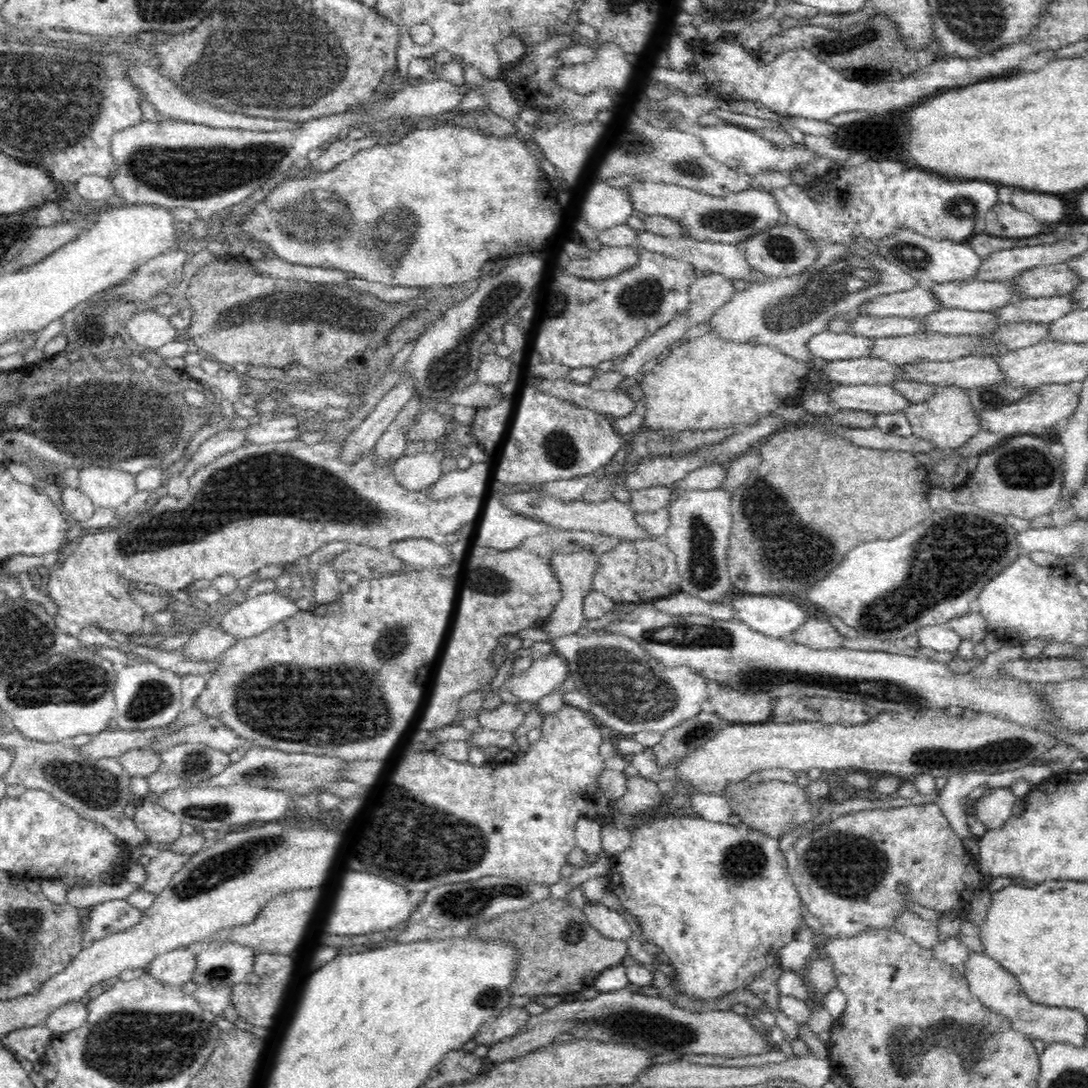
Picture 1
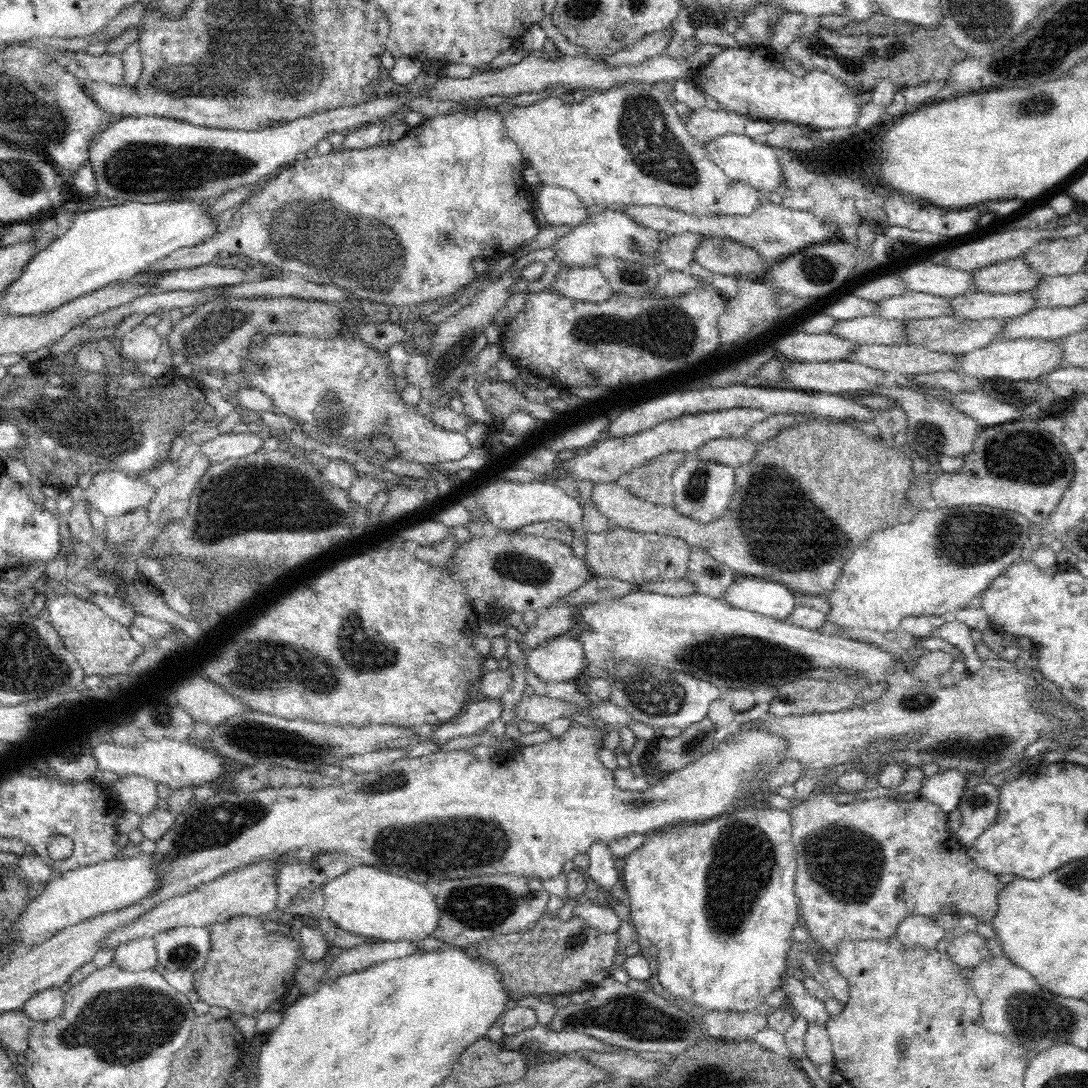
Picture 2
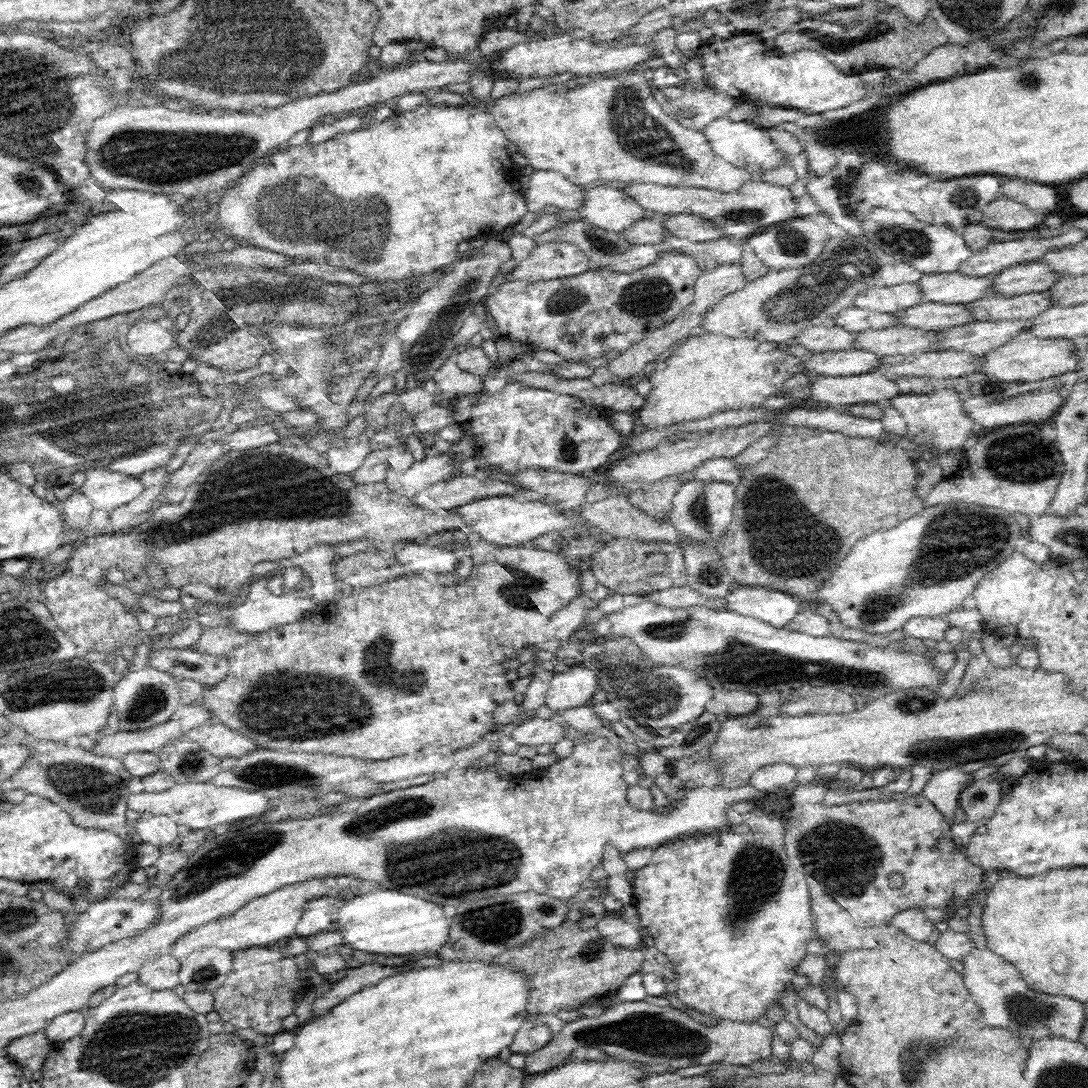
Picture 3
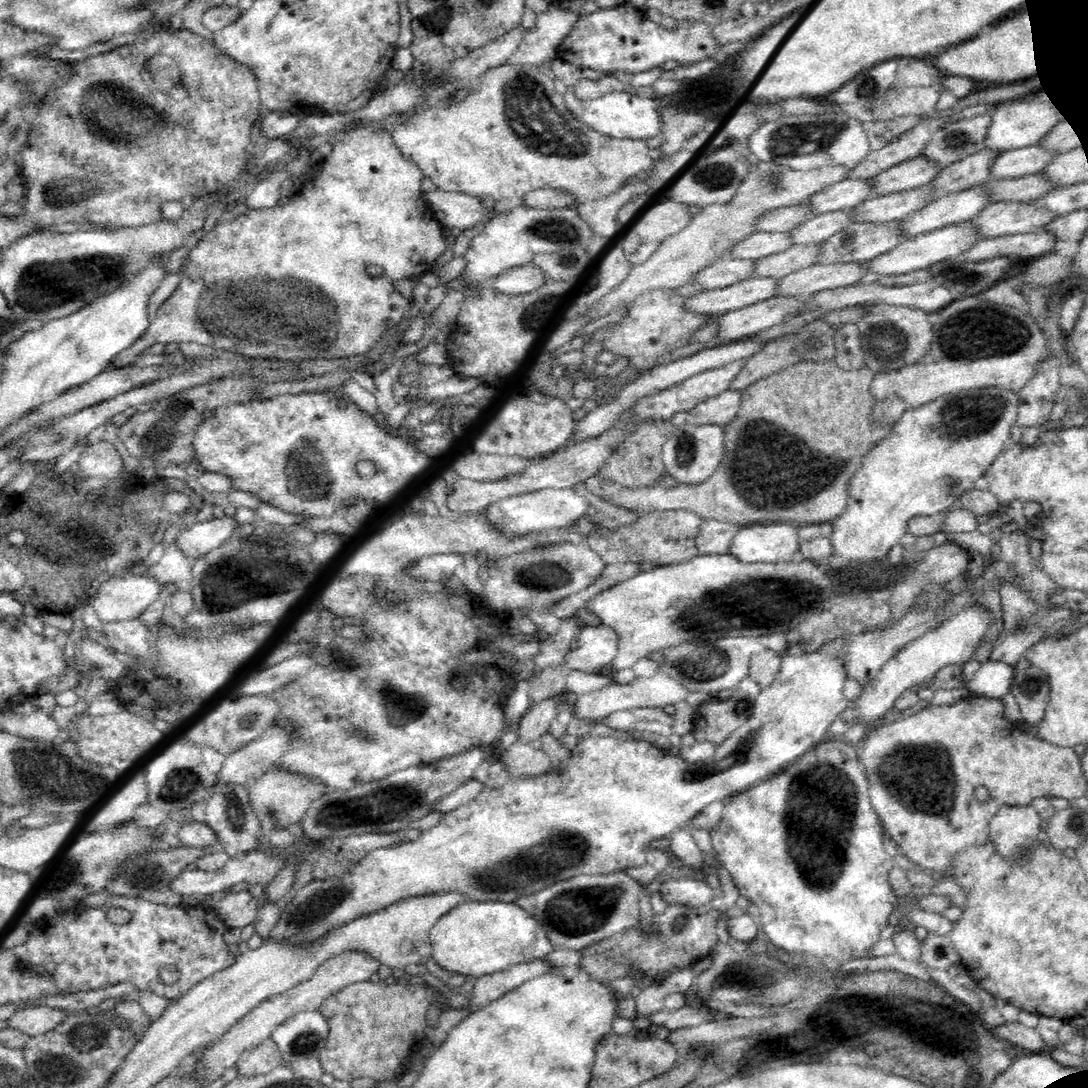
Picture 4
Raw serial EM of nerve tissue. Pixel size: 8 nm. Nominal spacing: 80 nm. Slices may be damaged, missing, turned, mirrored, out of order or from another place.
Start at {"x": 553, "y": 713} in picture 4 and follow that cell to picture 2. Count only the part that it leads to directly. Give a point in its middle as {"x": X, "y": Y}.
{"x": 478, "y": 716}

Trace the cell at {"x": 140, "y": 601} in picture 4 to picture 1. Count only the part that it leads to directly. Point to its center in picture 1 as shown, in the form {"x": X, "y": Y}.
{"x": 106, "y": 487}

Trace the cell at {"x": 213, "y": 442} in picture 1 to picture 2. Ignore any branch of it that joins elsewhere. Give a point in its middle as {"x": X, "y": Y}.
{"x": 187, "y": 481}

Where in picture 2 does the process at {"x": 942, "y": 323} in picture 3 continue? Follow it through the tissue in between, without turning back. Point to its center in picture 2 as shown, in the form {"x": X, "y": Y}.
{"x": 913, "y": 305}

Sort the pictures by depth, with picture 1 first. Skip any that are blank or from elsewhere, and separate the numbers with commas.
1, 3, 2, 4

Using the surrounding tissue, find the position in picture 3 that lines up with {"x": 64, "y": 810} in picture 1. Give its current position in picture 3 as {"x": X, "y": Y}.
{"x": 63, "y": 816}

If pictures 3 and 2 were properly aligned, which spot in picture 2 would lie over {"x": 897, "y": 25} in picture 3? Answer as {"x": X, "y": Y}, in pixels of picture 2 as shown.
{"x": 912, "y": 44}

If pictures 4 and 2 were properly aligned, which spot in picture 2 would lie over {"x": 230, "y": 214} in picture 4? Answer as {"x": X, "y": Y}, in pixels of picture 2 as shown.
{"x": 328, "y": 144}

